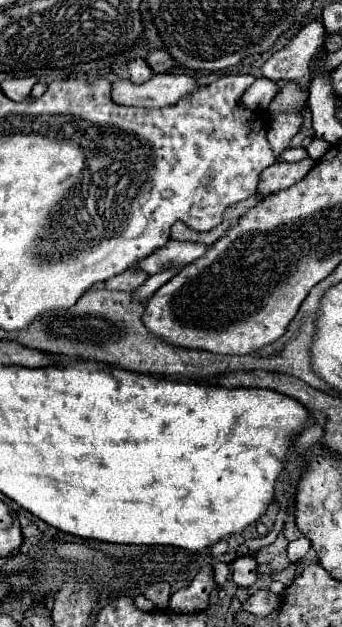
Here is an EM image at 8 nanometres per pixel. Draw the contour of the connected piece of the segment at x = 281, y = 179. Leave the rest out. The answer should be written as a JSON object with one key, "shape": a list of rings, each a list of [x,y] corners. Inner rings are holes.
{"shape":[[[303,159],[303,161],[295,161],[295,163],[287,163],[287,161],[279,161],[279,163],[273,163],[271,167],[267,167],[263,173],[261,173],[261,179],[259,179],[259,193],[261,195],[271,195],[271,193],[277,193],[281,189],[287,189],[295,183],[299,183],[313,167],[313,159]]]}

